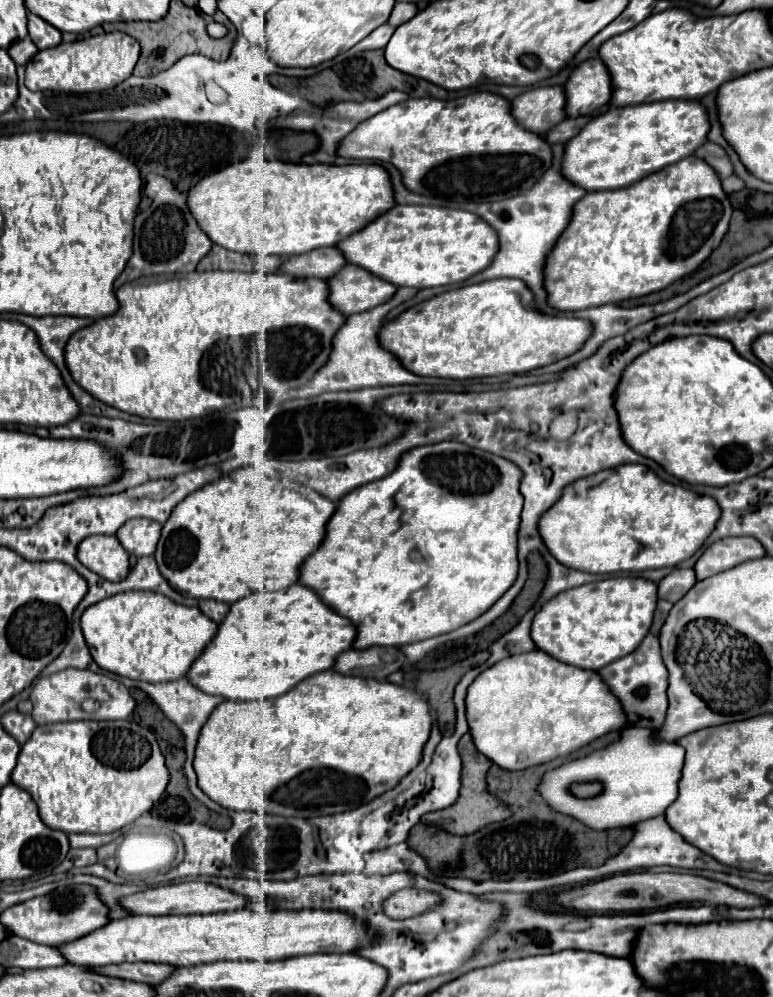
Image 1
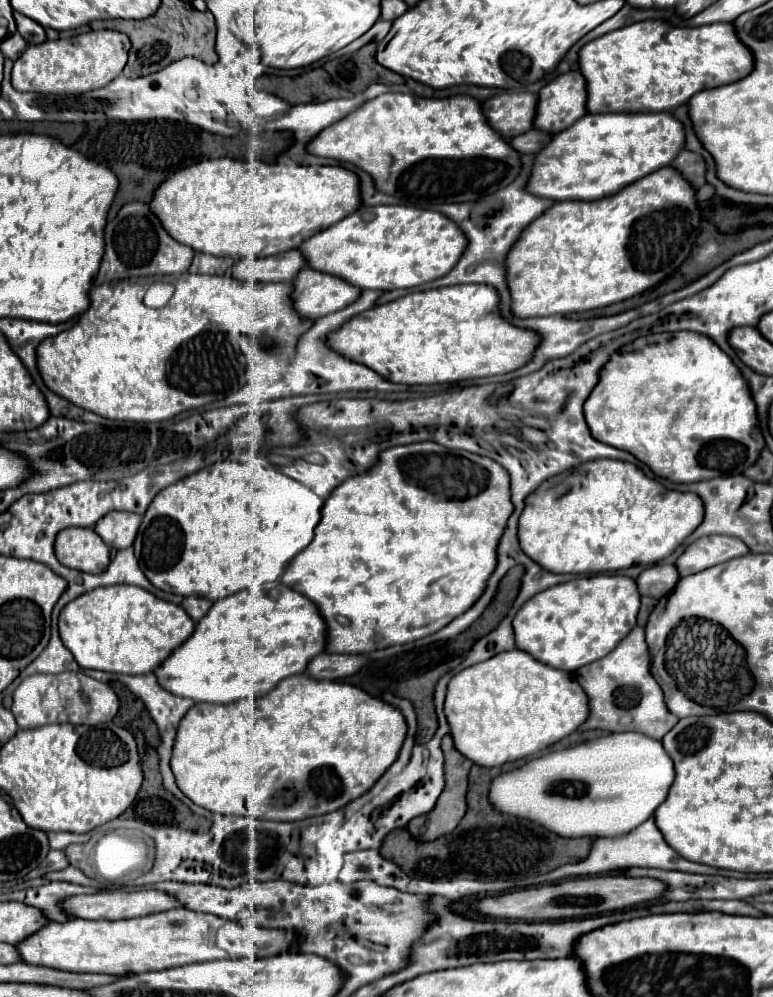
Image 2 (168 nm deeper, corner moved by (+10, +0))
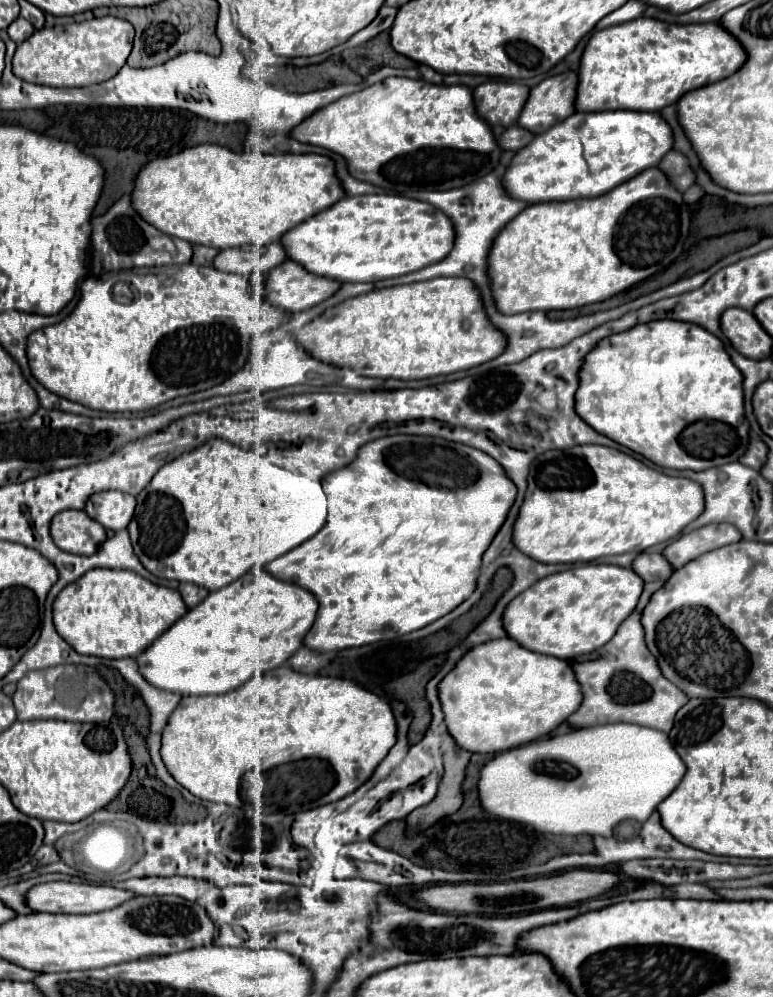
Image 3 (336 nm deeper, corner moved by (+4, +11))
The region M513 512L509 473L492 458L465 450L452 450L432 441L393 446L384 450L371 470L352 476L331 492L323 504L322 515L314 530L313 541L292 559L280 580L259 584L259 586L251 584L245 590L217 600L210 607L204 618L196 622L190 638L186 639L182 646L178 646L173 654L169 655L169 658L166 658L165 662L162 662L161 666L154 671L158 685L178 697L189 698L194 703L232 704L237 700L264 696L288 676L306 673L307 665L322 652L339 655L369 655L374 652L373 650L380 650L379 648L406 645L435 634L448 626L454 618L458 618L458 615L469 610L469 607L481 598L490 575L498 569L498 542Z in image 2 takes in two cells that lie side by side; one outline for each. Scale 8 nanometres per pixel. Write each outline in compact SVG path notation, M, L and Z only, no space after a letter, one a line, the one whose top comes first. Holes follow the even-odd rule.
M432 441L393 446L380 454L379 461L371 470L352 476L331 492L323 504L313 541L287 565L280 581L289 588L297 590L297 593L304 594L310 602L317 605L319 613L326 622L326 653L369 655L374 652L373 650L380 650L379 648L406 645L445 628L481 598L490 575L498 569L498 542L513 512L509 473L492 458L465 450L452 450Z
M280 580L276 582L268 582L266 584L259 584L259 586L249 586L245 590L240 590L235 594L217 600L209 612L205 614L204 618L201 618L199 622L196 622L193 634L189 639L186 639L182 646L178 646L173 654L169 655L169 658L162 662L161 666L154 671L157 676L158 685L161 685L165 690L169 690L170 693L176 694L178 697L189 698L194 703L212 703L212 704L232 704L237 700L243 700L245 698L255 698L256 696L264 696L269 691L273 690L281 680L293 676L295 674L306 673L307 665L313 661L315 656L326 652L326 622L325 619L319 613L319 609L314 602L310 602L309 598L304 594L297 593L297 590L289 588L289 586L283 584Z

